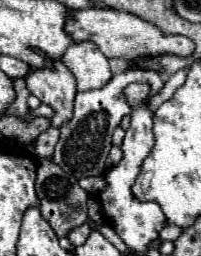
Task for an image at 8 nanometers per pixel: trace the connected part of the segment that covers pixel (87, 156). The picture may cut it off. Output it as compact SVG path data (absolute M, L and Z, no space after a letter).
M130 67L130 69L114 75L102 89L94 89L90 93L86 91L86 93L76 95L74 117L60 127L60 141L58 141L56 153L52 157L64 171L72 173L76 179L98 177L98 175L106 173L106 157L108 157L108 151L112 147L112 141L110 141L112 131L120 125L124 115L132 113L132 109L124 97L124 87L130 83L148 83L150 97L160 93L160 89L164 87L164 79L158 71Z

